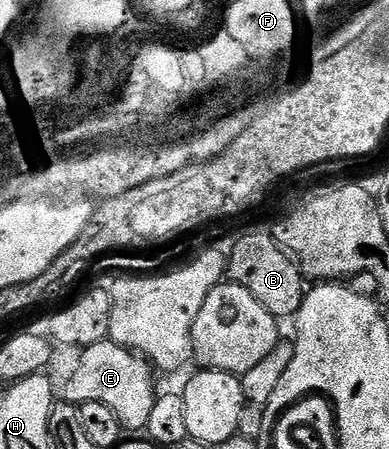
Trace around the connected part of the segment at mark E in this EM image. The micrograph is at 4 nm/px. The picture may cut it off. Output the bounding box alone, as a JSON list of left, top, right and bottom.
[63,339,158,430]

